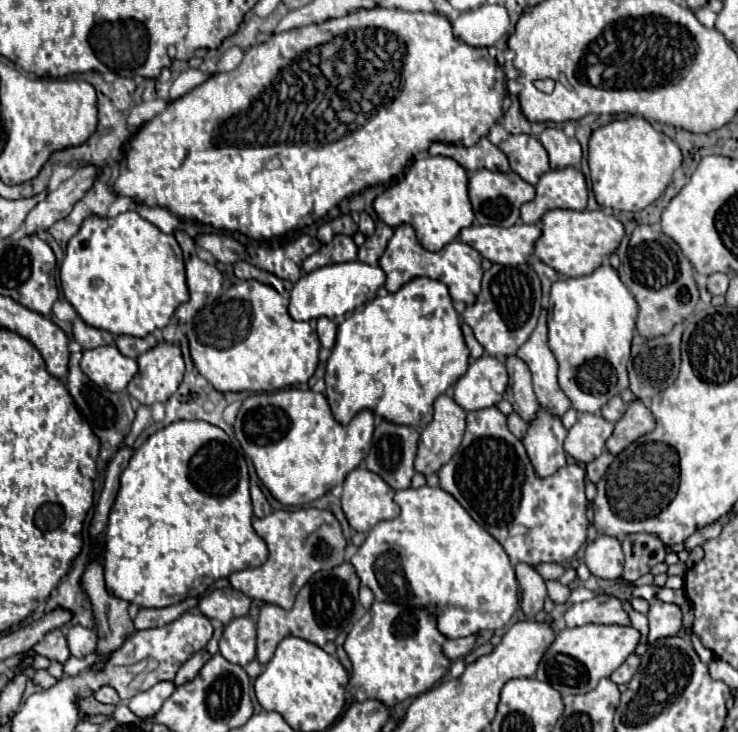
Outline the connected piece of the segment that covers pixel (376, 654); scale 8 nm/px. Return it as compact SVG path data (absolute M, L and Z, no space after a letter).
M373 602L373 606L367 610L367 614L351 628L343 648L353 664L353 676L349 680L349 690L353 690L355 700L363 702L367 698L377 698L385 702L387 706L395 706L397 702L403 702L405 698L415 698L427 690L431 690L447 672L449 660L441 654L441 644L445 642L445 636L439 634L431 610L413 610L407 612L397 604L389 602Z

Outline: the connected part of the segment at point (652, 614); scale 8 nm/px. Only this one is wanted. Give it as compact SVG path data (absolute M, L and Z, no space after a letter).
M661 600L651 602L651 608L649 608L649 642L677 634L681 630L681 624L683 624L683 616L681 616L679 606L665 604Z

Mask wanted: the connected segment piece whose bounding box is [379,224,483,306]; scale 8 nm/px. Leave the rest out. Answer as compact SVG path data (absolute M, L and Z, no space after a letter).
M401 224L395 228L395 234L387 244L387 250L379 258L379 266L387 274L385 288L389 292L397 292L401 286L405 286L409 280L413 280L417 276L427 276L431 280L439 280L439 282L447 284L451 298L455 302L463 302L465 306L471 306L481 292L483 268L481 268L481 254L477 250L473 250L465 242L449 242L443 250L429 252L419 244L415 230L409 224Z

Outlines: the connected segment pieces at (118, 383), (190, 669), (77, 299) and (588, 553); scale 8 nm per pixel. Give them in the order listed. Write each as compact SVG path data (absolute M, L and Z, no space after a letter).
M101 346L83 350L81 370L97 386L121 392L137 374L137 362L123 356L115 346Z
M215 624L215 634L213 634L213 638L207 642L207 646L205 646L203 650L199 650L197 654L193 654L193 656L181 666L181 670L177 672L177 676L175 676L175 680L173 680L173 684L175 684L177 688L183 686L183 684L187 684L187 682L191 682L191 680L199 674L199 670L203 668L203 664L205 664L215 652L219 652L217 642L219 642L219 638L221 638L221 632L223 632L223 626L217 626L217 624Z
M125 212L117 218L91 216L83 222L81 230L69 240L65 260L59 270L61 288L65 298L77 310L79 318L99 330L115 336L145 338L157 328L165 328L179 304L189 300L185 284L183 254L173 234L163 234L137 212Z
M599 534L585 548L585 564L589 566L593 576L599 578L619 578L623 574L623 550L621 542L615 536Z

